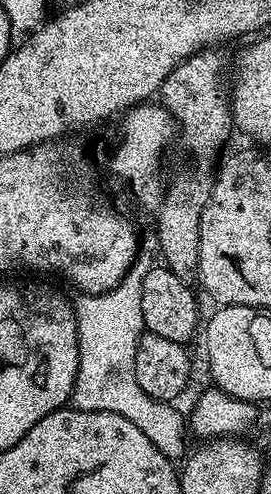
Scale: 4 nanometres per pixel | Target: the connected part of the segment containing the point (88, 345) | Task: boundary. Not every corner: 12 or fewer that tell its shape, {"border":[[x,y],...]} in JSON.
{"border":[[139,254],[108,293],[73,300],[75,411],[128,417],[164,457],[187,454],[183,412],[136,381]]}

